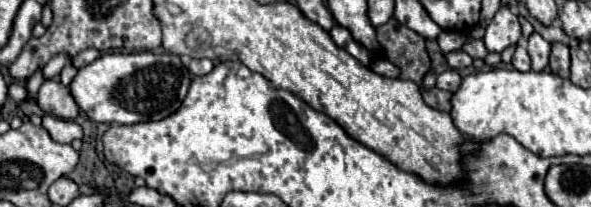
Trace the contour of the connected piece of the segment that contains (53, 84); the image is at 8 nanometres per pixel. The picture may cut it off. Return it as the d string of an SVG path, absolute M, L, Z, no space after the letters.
M46 79L36 95L36 101L44 113L60 119L76 119L76 115L80 113L68 87L64 87L58 79Z

